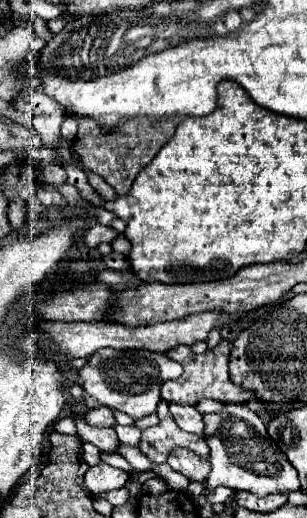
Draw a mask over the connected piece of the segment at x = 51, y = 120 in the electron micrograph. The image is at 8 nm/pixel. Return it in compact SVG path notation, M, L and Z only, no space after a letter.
M32 94L30 104L34 106L34 112L36 112L34 118L30 118L30 120L32 120L38 136L42 138L42 144L52 150L58 148L62 142L60 124L64 120L60 106L56 106L56 102L44 94Z

